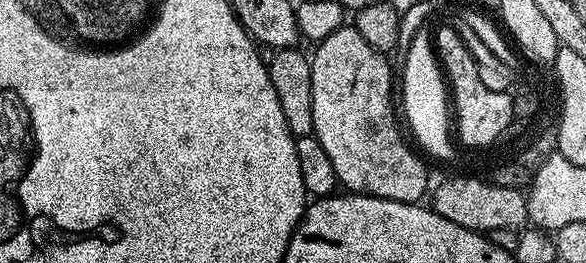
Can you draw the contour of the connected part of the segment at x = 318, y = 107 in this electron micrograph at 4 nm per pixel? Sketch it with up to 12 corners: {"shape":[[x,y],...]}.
{"shape":[[344,25],[310,60],[313,136],[350,193],[418,203],[387,56]]}

